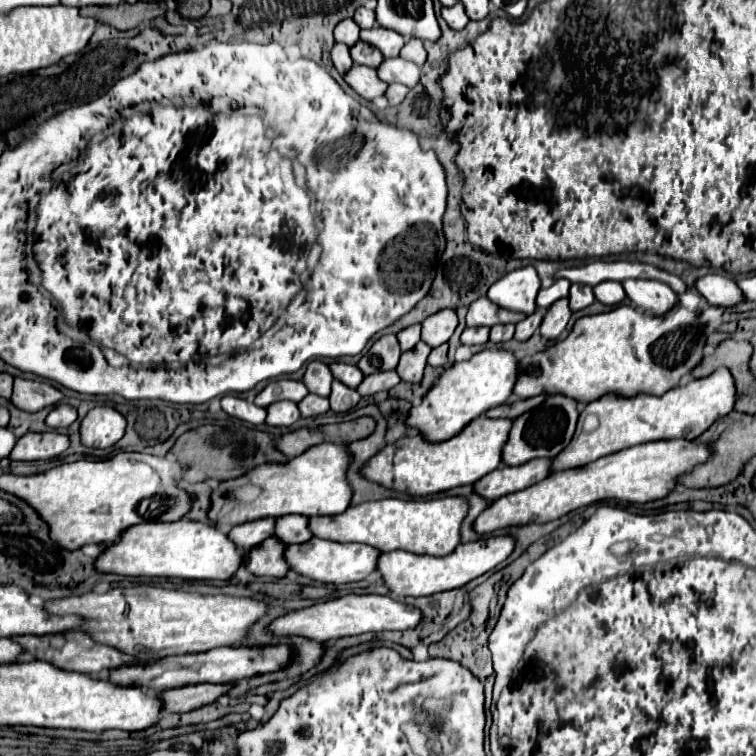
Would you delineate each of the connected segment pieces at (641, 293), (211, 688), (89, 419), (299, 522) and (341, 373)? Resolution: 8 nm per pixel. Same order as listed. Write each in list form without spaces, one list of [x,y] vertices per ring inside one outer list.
[[[628,279],[622,283],[628,299],[642,311],[652,311],[654,315],[662,315],[664,311],[676,305],[676,293],[660,281],[646,279]]]
[[[200,683],[200,685],[184,685],[178,689],[164,691],[164,703],[168,703],[170,713],[186,713],[200,709],[204,705],[216,703],[220,697],[228,695],[234,685],[210,685],[210,683]]]
[[[94,407],[80,425],[80,437],[86,447],[106,449],[118,443],[126,433],[126,419],[112,407]]]
[[[284,515],[284,519],[278,519],[276,523],[276,537],[284,541],[286,545],[292,543],[306,543],[314,537],[308,517],[304,515]]]
[[[332,363],[330,371],[332,371],[334,379],[342,381],[344,385],[348,385],[352,389],[356,389],[362,383],[362,379],[364,379],[364,373],[358,367],[348,365],[348,363]]]

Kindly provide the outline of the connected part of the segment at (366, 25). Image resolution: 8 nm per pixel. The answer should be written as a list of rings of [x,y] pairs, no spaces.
[[[360,7],[360,9],[356,11],[356,15],[354,15],[354,21],[356,21],[362,29],[370,29],[370,27],[376,25],[376,15],[374,15],[374,11],[370,11],[370,9],[366,9],[366,7]]]

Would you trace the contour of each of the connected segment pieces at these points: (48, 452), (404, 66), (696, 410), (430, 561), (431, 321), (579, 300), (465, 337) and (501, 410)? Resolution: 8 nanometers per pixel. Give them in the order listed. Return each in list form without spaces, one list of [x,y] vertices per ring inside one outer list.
[[[28,433],[18,439],[16,447],[10,453],[10,459],[16,461],[38,461],[54,459],[70,447],[66,435],[60,433]]]
[[[402,57],[384,59],[378,73],[380,79],[386,79],[386,83],[402,83],[406,87],[416,87],[420,83],[420,67]]]
[[[726,367],[714,371],[714,375],[674,387],[660,397],[648,393],[640,393],[634,397],[608,393],[584,407],[578,419],[572,445],[568,445],[556,457],[556,471],[584,467],[604,455],[612,455],[616,451],[642,445],[648,441],[684,439],[684,437],[698,439],[716,419],[734,411],[736,399],[738,399],[736,379]]]
[[[500,535],[500,537],[488,537],[488,539],[462,543],[452,555],[446,555],[446,557],[416,555],[416,553],[408,553],[408,551],[390,551],[390,553],[380,555],[378,571],[382,573],[386,587],[396,597],[434,595],[440,591],[458,589],[458,587],[466,585],[468,581],[492,571],[496,565],[500,565],[504,559],[508,559],[512,555],[514,547],[516,547],[516,537]]]
[[[452,309],[438,311],[436,315],[430,315],[428,319],[424,319],[422,341],[428,343],[430,347],[440,347],[442,343],[448,343],[456,325],[458,325],[456,311],[452,311]]]
[[[574,283],[574,285],[570,287],[570,297],[568,297],[568,299],[570,299],[570,309],[572,309],[572,311],[580,311],[580,309],[592,305],[596,297],[594,297],[590,285]]]
[[[468,327],[462,333],[462,343],[464,345],[484,345],[488,343],[488,333],[490,333],[488,327],[476,327],[476,329]]]
[[[538,395],[538,397],[530,397],[530,399],[522,399],[522,401],[504,403],[504,405],[496,407],[496,409],[488,411],[488,417],[510,417],[510,419],[516,419],[518,415],[522,415],[524,411],[530,411],[532,407],[538,407],[546,399],[548,399],[548,395]]]

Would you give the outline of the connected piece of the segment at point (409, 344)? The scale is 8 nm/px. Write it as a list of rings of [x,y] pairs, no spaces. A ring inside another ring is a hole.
[[[412,325],[412,327],[406,327],[402,333],[396,335],[398,341],[400,341],[400,347],[402,351],[410,351],[416,347],[416,343],[420,341],[420,325]]]

